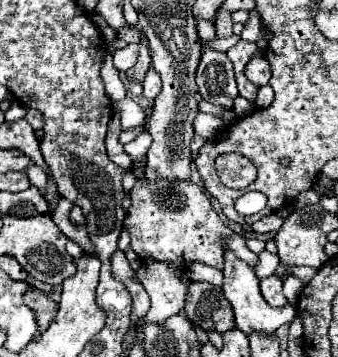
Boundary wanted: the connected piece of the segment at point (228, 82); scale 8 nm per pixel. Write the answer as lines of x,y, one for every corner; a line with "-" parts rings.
203,51
199,69
197,69
197,87
205,101
215,105
223,105
227,109
233,107
233,99
239,95
233,63
227,53
219,51

